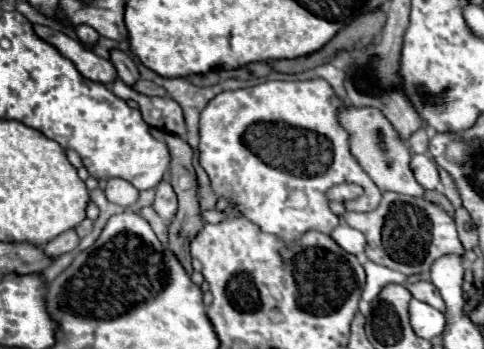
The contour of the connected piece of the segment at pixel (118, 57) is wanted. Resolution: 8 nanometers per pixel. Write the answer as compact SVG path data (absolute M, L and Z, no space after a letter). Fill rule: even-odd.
M112 50L110 60L112 60L112 64L116 66L118 76L120 76L120 80L122 80L124 84L134 86L134 82L138 82L140 74L138 74L138 68L136 68L136 64L134 64L134 60L132 60L132 56L130 56L128 52Z

